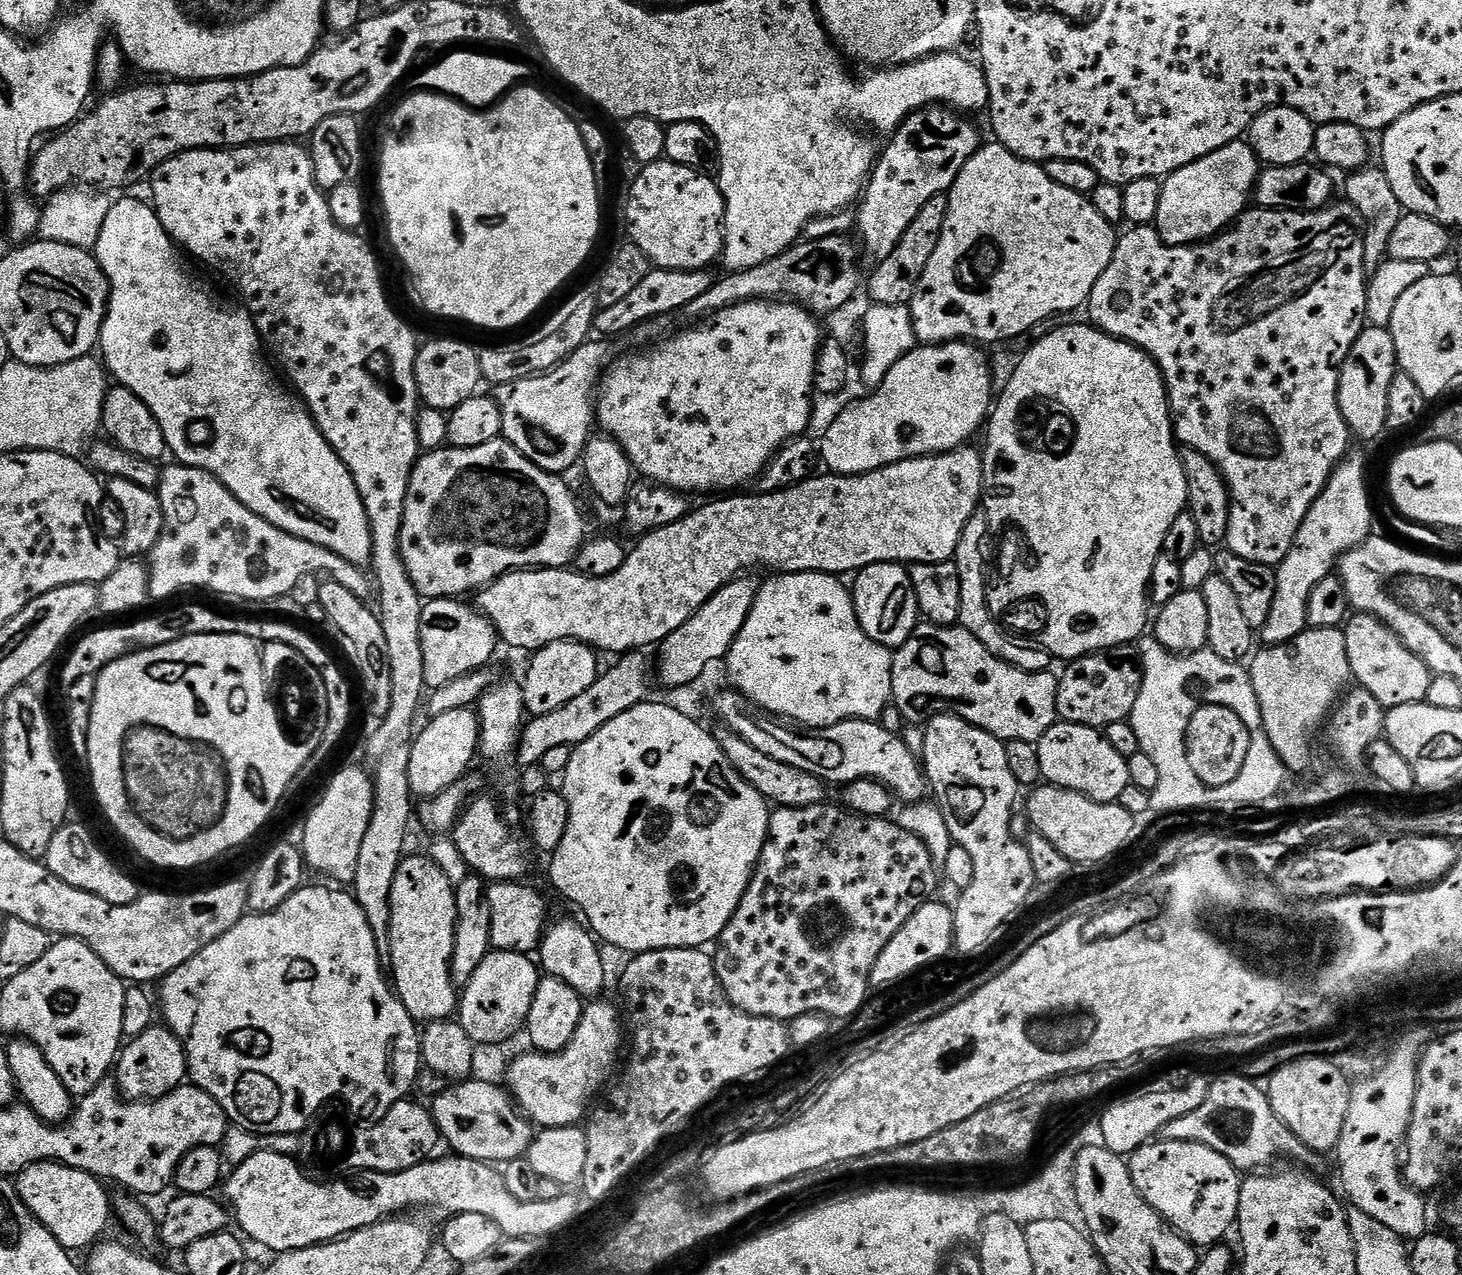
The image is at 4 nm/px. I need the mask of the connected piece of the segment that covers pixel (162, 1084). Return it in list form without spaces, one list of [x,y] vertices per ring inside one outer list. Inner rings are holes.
[[[151,1026],[123,1045],[114,1065],[114,1083],[125,1101],[157,1100],[185,1083],[188,1056],[184,1052],[184,1041],[178,1039],[168,1027],[159,1027]]]

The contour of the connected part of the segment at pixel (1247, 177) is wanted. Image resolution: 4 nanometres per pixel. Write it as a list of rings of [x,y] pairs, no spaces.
[[[1243,139],[1214,150],[1214,154],[1206,154],[1206,158],[1190,162],[1190,166],[1182,166],[1182,170],[1163,181],[1154,225],[1156,233],[1168,245],[1174,246],[1198,244],[1220,235],[1244,215],[1253,199],[1261,171],[1260,157],[1251,143]]]

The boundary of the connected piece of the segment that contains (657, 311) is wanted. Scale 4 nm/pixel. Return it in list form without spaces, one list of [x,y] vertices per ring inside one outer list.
[[[653,267],[629,296],[620,299],[615,306],[606,306],[597,311],[595,331],[604,335],[601,337],[612,338],[608,336],[620,336],[623,332],[646,323],[647,320],[656,320],[659,316],[670,315],[671,312],[683,313],[690,306],[690,302],[694,302],[694,298],[702,298],[702,294],[710,290],[714,279],[713,273],[710,273],[708,270],[687,272],[677,268]]]

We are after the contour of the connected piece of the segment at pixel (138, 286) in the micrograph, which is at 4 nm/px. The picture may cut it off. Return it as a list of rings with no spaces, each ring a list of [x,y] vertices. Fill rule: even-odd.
[[[132,194],[121,195],[124,197],[110,206],[94,249],[108,279],[108,312],[98,345],[107,371],[146,402],[158,426],[162,426],[167,451],[173,452],[179,463],[209,472],[232,491],[238,502],[283,532],[314,542],[351,564],[367,565],[372,558],[372,531],[362,494],[358,494],[358,486],[354,486],[342,458],[320,433],[308,405],[299,395],[284,389],[268,369],[255,320],[243,303],[231,304],[211,292],[188,269],[185,253],[161,226],[155,207],[147,199],[135,200],[128,195]]]

